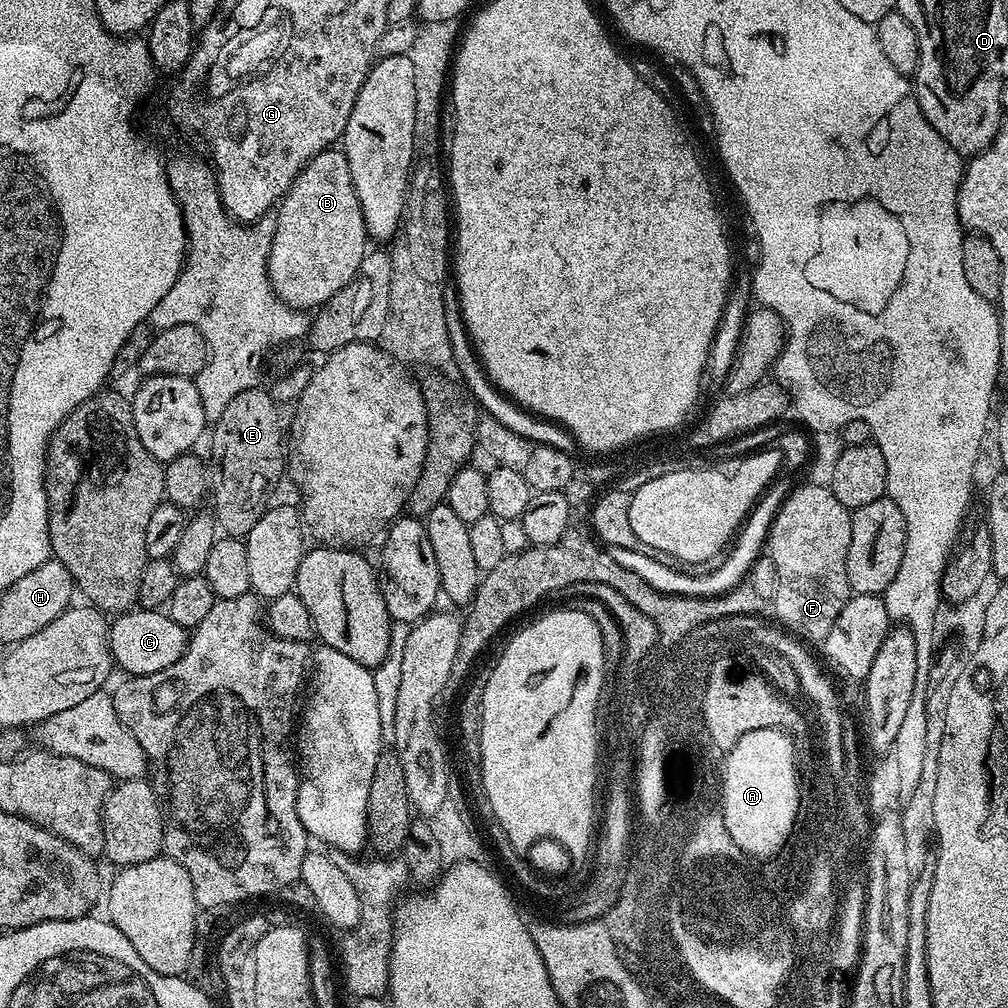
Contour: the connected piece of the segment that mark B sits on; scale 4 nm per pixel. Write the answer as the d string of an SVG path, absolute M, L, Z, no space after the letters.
M333 146L319 152L300 171L298 178L280 201L274 219L276 229L268 255L268 277L272 283L272 291L279 300L286 302L291 308L316 310L327 300L334 298L334 294L338 294L342 286L346 286L358 275L360 264L370 248L370 237L358 194L350 178L350 166L339 147Z

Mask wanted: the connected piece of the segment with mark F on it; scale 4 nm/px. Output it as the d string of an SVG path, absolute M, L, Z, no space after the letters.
M804 482L801 488L793 487L785 498L784 504L773 518L768 529L766 556L772 559L772 568L776 571L776 593L771 593L770 604L776 607L775 619L793 637L801 641L816 640L823 642L830 634L830 626L842 614L842 606L854 594L850 578L846 578L846 554L850 550L850 530L852 529L852 512L833 494L831 487Z

